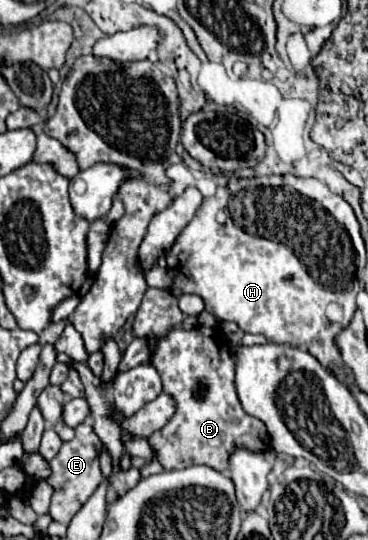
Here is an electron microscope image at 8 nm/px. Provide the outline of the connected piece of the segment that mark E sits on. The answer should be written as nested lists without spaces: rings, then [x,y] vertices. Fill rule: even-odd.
[[[82,422],[76,426],[76,436],[60,446],[60,452],[48,462],[52,474],[46,478],[46,482],[52,486],[52,502],[50,502],[50,516],[56,522],[68,524],[72,516],[82,508],[82,504],[92,496],[92,492],[98,488],[100,480],[104,478],[100,472],[98,456],[100,456],[100,438],[96,436],[90,422]]]

